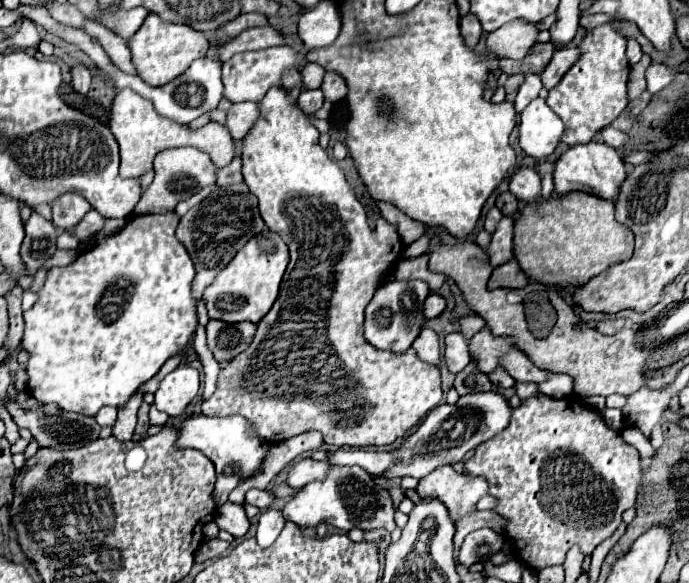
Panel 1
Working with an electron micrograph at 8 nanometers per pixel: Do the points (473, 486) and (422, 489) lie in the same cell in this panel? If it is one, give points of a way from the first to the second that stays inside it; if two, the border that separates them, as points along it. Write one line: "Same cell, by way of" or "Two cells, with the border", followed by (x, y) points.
Same cell, by way of (437, 485)

